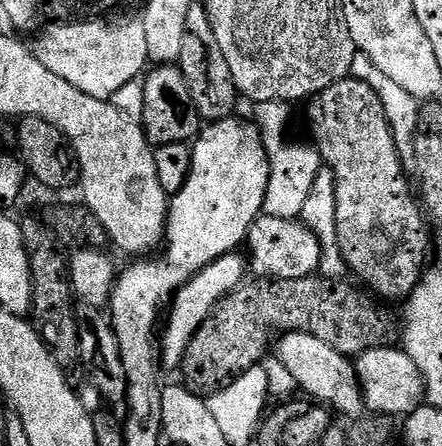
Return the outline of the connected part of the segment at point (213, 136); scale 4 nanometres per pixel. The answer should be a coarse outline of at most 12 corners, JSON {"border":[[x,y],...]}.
{"border":[[231,115],[191,145],[164,260],[117,275],[126,408],[162,414],[156,323],[263,213],[262,132]]}

